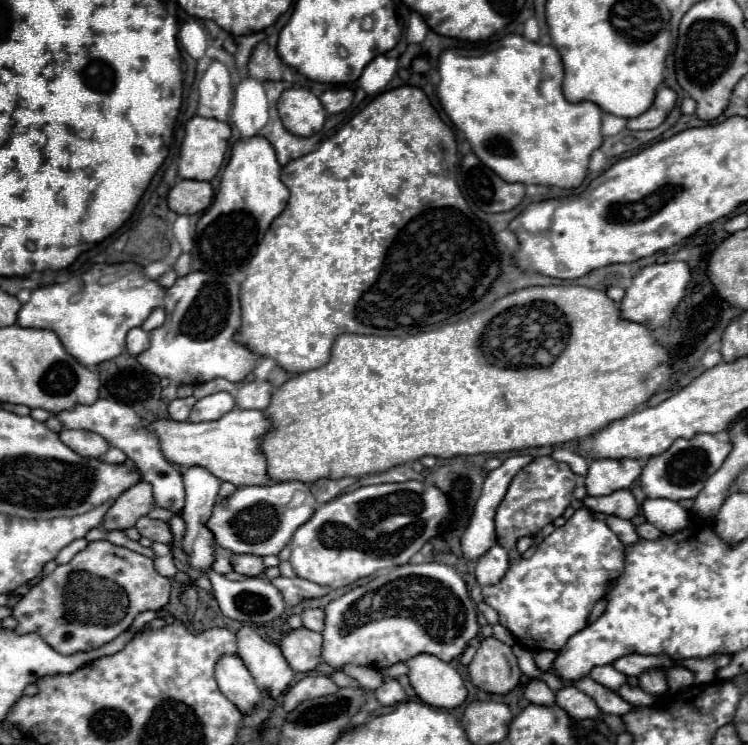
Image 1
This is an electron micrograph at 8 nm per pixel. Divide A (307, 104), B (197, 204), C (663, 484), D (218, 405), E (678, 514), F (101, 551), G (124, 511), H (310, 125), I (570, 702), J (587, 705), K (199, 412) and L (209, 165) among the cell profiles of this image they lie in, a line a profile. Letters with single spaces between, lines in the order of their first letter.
A H
B
C
D K
E
F
G
I J
L

